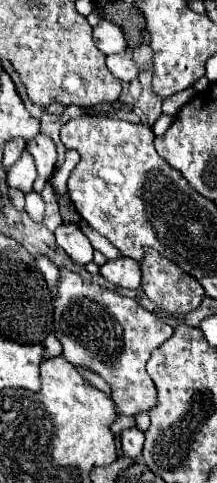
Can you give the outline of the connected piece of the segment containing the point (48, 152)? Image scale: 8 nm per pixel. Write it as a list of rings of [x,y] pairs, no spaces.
[[[40,131],[36,137],[32,137],[26,143],[26,149],[32,153],[36,169],[38,169],[38,179],[34,181],[34,191],[42,193],[42,187],[48,181],[48,177],[52,175],[54,165],[56,165],[56,145],[46,133]]]

